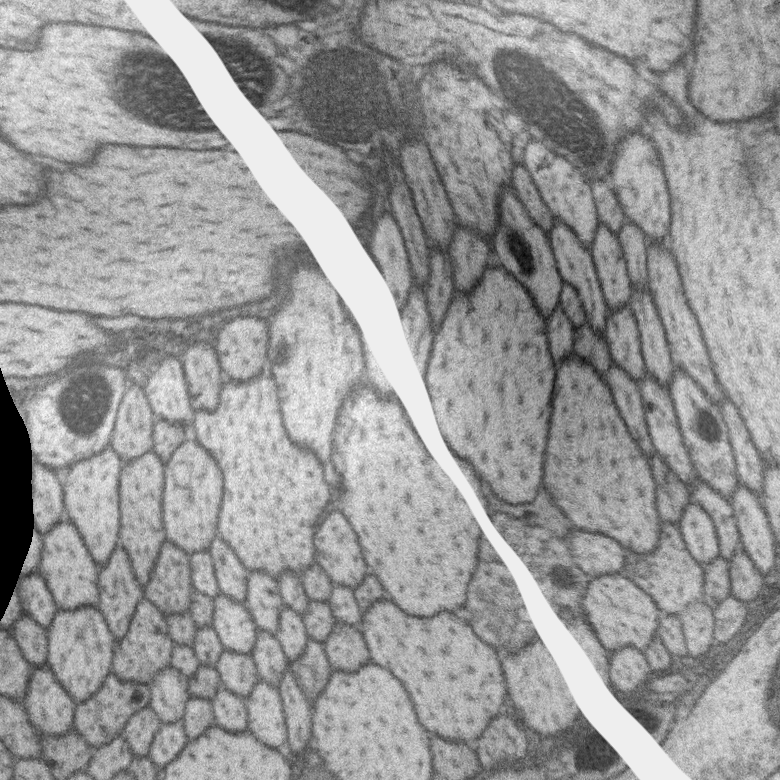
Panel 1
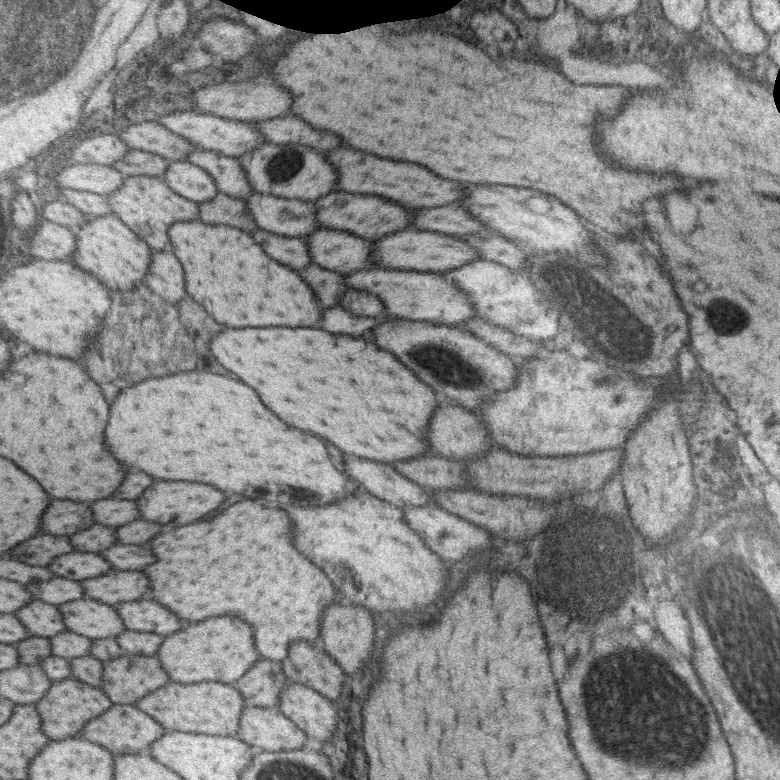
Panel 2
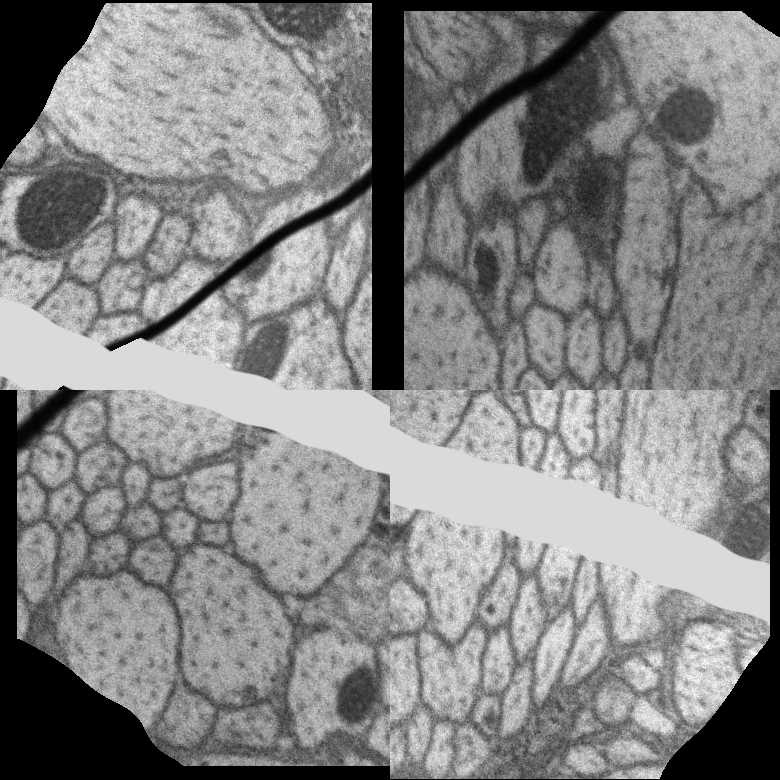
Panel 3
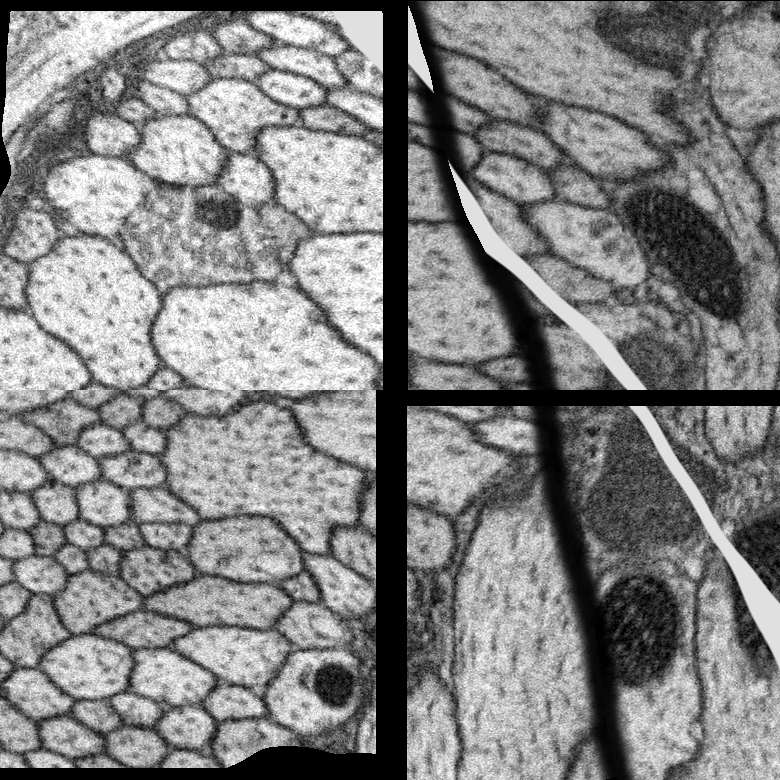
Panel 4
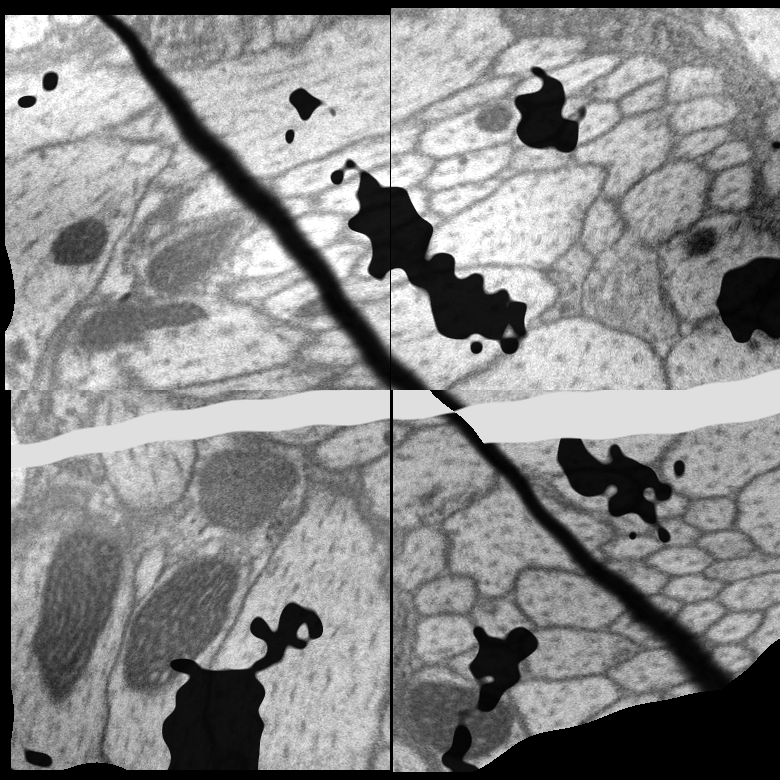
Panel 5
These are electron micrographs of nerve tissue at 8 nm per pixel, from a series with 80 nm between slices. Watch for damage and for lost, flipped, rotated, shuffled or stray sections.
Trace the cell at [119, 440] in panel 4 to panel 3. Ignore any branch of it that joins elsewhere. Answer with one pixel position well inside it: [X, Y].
[103, 508]

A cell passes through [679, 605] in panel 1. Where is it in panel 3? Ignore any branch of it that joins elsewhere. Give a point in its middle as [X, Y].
[451, 680]

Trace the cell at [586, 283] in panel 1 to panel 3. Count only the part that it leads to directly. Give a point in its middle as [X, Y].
[545, 326]

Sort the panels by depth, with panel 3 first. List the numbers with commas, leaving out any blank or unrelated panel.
3, 5, 2, 1, 4

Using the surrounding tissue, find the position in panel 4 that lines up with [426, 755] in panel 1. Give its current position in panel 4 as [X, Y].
[13, 318]

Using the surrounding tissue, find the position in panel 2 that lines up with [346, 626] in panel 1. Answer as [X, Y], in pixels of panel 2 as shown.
[80, 513]

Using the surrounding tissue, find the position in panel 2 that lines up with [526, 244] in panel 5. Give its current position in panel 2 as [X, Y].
[244, 308]

